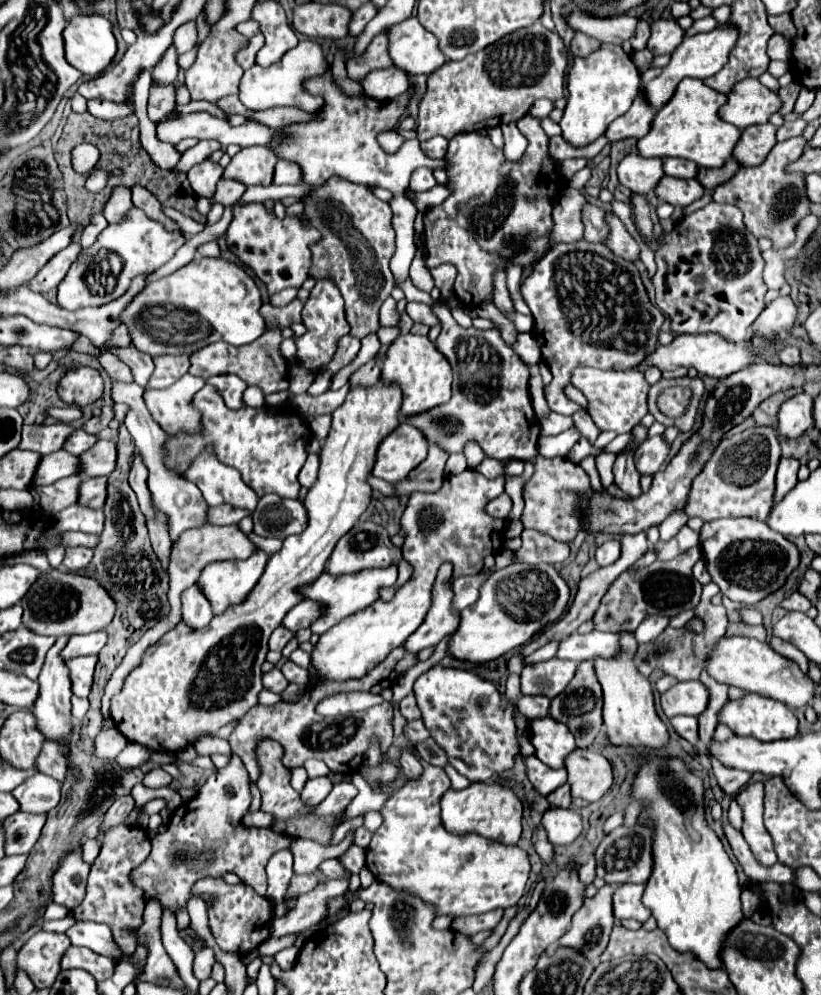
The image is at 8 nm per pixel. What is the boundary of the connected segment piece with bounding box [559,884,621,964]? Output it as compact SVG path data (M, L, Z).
M605 884L597 896L587 898L573 914L571 928L563 934L559 944L581 950L585 958L599 964L599 956L605 950L613 928L613 894L619 886L621 884Z

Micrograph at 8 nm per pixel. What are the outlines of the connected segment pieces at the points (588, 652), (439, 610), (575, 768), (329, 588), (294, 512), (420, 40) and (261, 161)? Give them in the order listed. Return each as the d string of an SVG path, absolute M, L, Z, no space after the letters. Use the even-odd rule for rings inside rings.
M593 630L589 634L577 634L573 632L569 638L565 638L559 646L557 658L583 662L583 660L595 660L595 658L615 658L621 654L619 634L613 632L599 632Z
M443 564L437 574L437 582L435 582L435 590L433 590L433 606L431 606L427 618L423 620L423 624L403 644L403 648L407 652L417 654L423 648L437 646L445 636L453 634L453 630L457 628L459 614L451 612L453 592L451 592L449 580L451 580L451 566Z
M573 750L565 758L571 794L587 802L597 802L613 784L611 764L605 756L591 750Z
M373 568L373 570L359 570L353 574L345 574L345 576L331 576L327 572L323 572L315 582L299 586L297 592L307 598L313 600L321 606L321 616L315 618L311 622L311 632L313 634L325 634L329 628L333 628L337 622L341 622L345 616L369 606L371 602L375 602L379 598L379 588L381 586L393 586L397 580L397 568Z
M265 494L255 508L255 534L285 540L307 528L307 510L301 500Z
M415 16L389 28L389 54L393 64L409 76L431 74L447 62L437 38L427 32Z
M273 144L271 146L261 146L261 148L259 146L241 148L231 158L223 176L239 180L245 186L251 186L251 184L269 186L273 182L275 164L277 164L277 158L273 154Z

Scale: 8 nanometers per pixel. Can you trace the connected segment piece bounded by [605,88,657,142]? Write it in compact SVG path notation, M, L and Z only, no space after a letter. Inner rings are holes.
M639 88L639 94L637 94L635 102L631 104L631 108L621 118L617 118L613 124L609 124L605 136L609 138L609 142L631 138L631 136L641 138L649 130L655 112L657 110L647 102L645 90Z

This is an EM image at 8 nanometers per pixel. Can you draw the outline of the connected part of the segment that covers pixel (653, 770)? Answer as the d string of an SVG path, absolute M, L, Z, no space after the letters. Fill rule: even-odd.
M647 754L641 760L641 772L633 780L633 798L649 802L649 808L639 816L655 826L653 838L653 874L645 888L645 906L651 908L659 928L667 934L673 950L681 954L693 954L709 970L723 966L723 946L729 932L739 926L745 916L741 910L741 884L737 878L735 864L727 856L717 834L707 826L703 816L703 782L681 760L663 758L659 754Z

